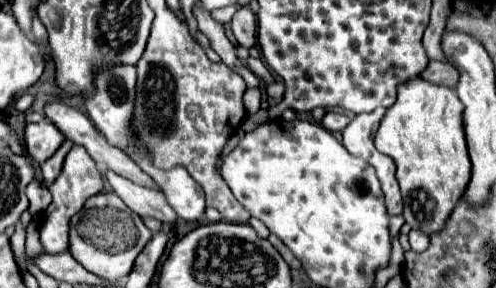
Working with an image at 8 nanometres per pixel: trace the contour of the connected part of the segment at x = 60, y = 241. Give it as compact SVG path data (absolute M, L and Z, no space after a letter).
M74 144L72 150L68 152L62 172L60 176L54 180L54 184L48 188L52 194L52 206L48 208L42 224L40 224L40 240L44 246L44 252L48 254L60 254L64 250L68 250L68 230L70 230L70 218L84 206L84 202L94 196L100 194L104 188L104 180L100 170L96 168L96 162L90 158L90 154L86 152L84 146Z

